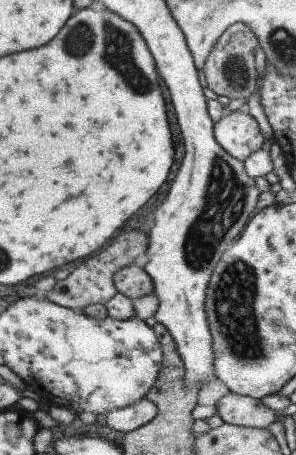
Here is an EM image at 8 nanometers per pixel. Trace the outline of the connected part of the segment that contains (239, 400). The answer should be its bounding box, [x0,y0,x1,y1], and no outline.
[215,393,277,429]

